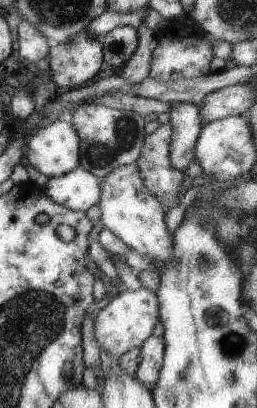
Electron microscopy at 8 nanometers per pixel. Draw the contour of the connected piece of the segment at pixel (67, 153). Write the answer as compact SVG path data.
M68 118L36 128L24 142L24 162L47 178L58 177L79 166L78 135Z

